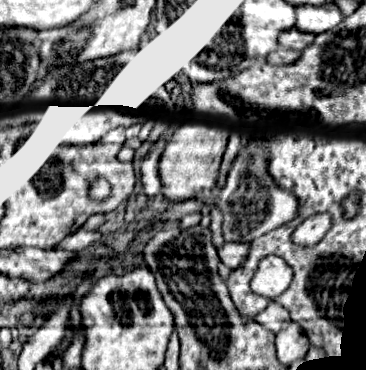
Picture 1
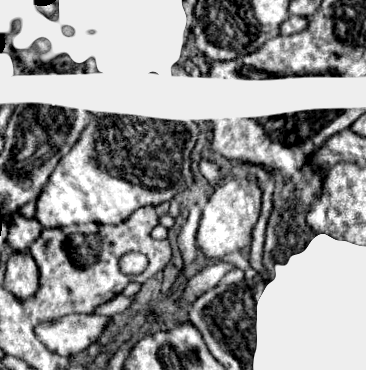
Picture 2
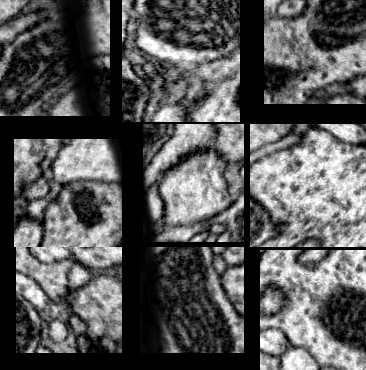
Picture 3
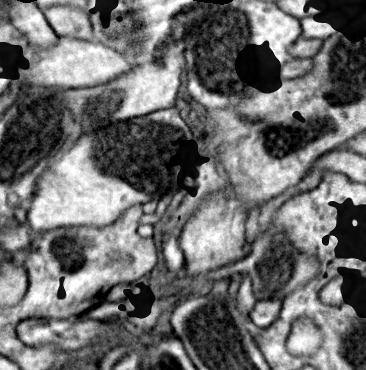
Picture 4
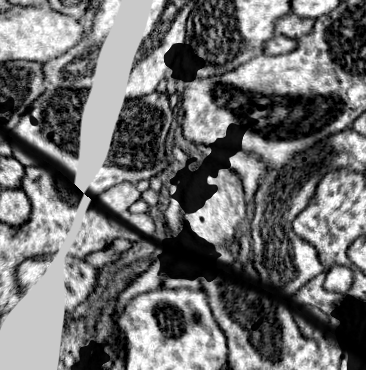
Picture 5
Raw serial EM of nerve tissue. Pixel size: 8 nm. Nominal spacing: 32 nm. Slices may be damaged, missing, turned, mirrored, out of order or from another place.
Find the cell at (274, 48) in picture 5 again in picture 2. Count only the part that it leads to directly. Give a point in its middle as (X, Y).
(294, 25)

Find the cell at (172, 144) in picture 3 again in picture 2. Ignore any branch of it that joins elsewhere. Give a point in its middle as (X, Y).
(209, 169)

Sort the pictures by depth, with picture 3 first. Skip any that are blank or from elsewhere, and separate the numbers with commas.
3, 4, 1, 2, 5

